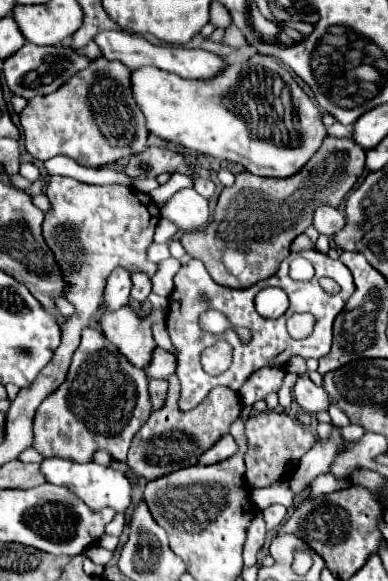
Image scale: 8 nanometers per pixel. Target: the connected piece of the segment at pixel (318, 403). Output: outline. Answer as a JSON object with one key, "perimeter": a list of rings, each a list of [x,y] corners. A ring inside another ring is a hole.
{"perimeter":[[[307,374],[297,378],[293,394],[295,394],[297,404],[305,412],[309,412],[309,414],[317,414],[317,412],[323,412],[323,410],[329,408],[329,396],[327,396],[327,392],[321,386],[313,384]]]}

